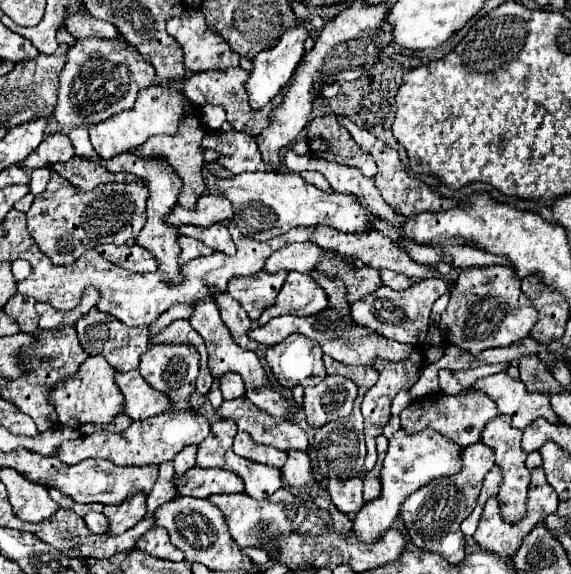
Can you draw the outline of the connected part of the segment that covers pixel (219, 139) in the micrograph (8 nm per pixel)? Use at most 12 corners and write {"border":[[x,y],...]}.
{"border":[[208,132],[202,150],[216,150],[232,174],[264,170],[252,136]]}

